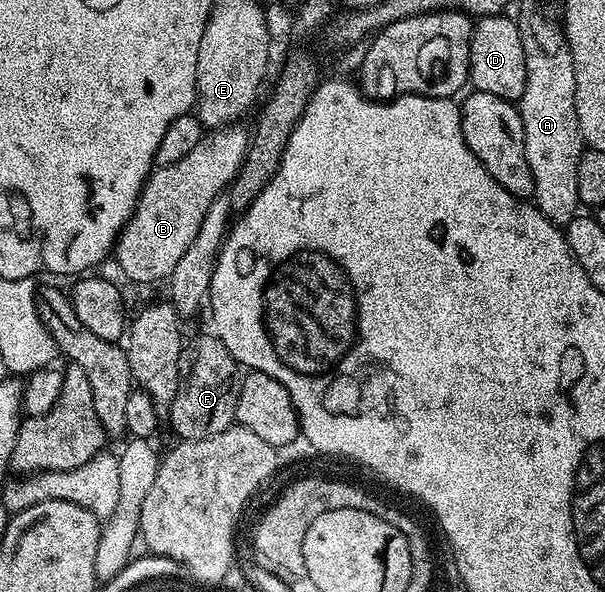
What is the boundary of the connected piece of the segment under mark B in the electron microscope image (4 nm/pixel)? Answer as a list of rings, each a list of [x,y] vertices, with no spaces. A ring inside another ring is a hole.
[[[242,125],[220,127],[203,134],[200,145],[196,145],[196,149],[192,149],[184,161],[176,161],[176,165],[155,166],[151,170],[146,186],[138,194],[134,212],[118,233],[118,242],[114,244],[112,252],[113,258],[118,258],[119,269],[132,282],[158,283],[161,279],[162,282],[169,280],[172,269],[176,269],[176,261],[180,261],[188,245],[192,245],[192,237],[196,237],[200,221],[204,221],[204,213],[208,213],[208,205],[212,205],[215,197],[223,194],[237,176],[249,143],[247,128],[242,128]]]

